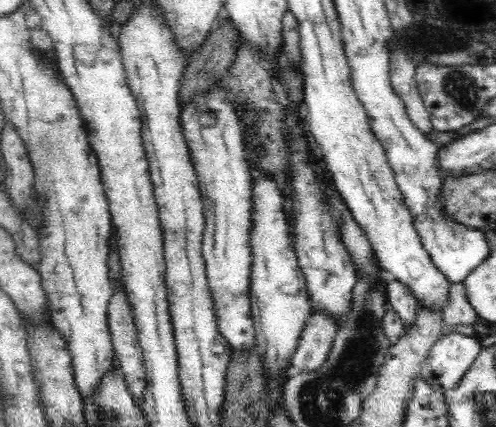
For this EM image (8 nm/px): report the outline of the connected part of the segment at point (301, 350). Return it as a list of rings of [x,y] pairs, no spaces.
[[[313,312],[302,328],[298,346],[290,362],[292,373],[302,374],[320,368],[328,358],[338,332],[337,322],[325,312]]]

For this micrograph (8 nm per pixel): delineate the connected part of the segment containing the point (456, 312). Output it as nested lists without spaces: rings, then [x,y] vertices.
[[[463,282],[450,283],[450,295],[447,299],[446,310],[443,312],[444,325],[451,327],[470,326],[478,321],[477,313],[466,299]]]

